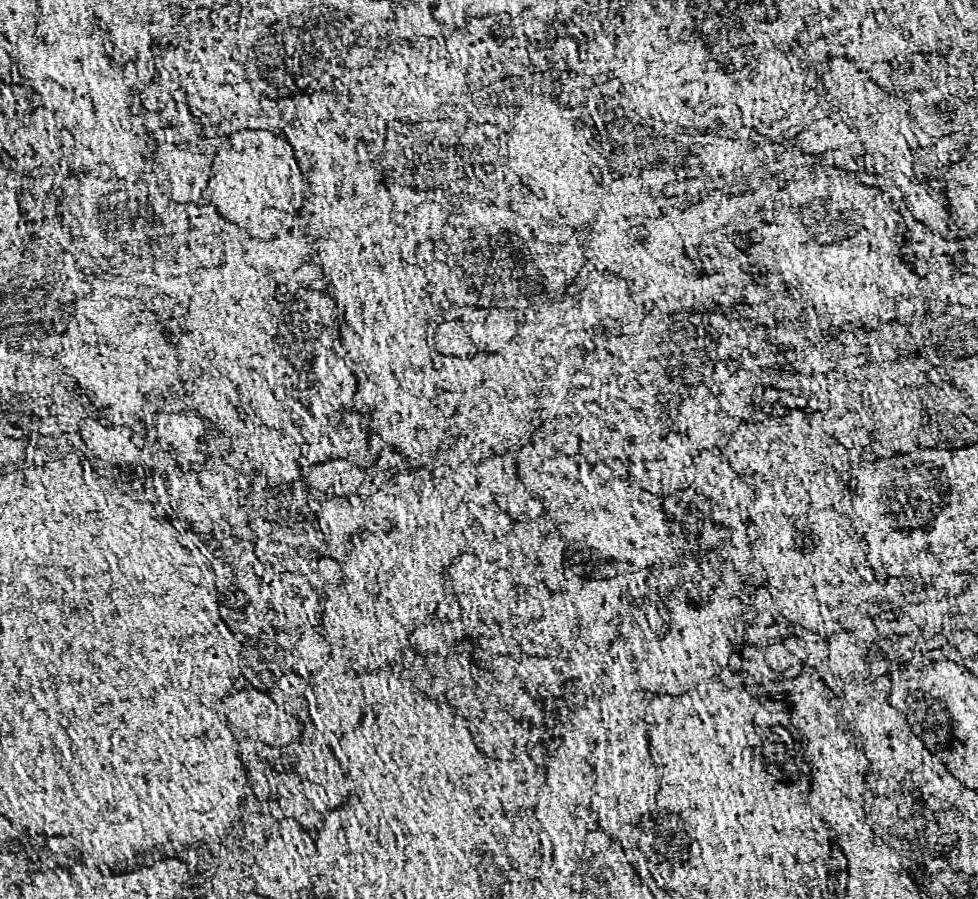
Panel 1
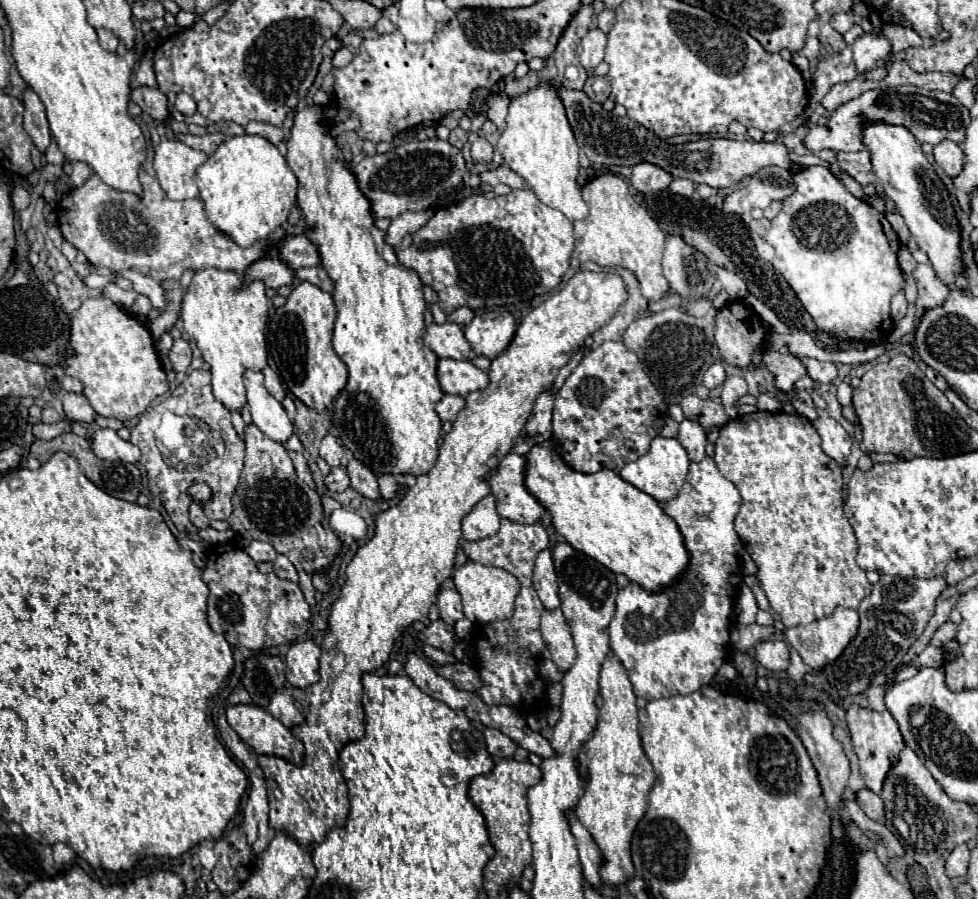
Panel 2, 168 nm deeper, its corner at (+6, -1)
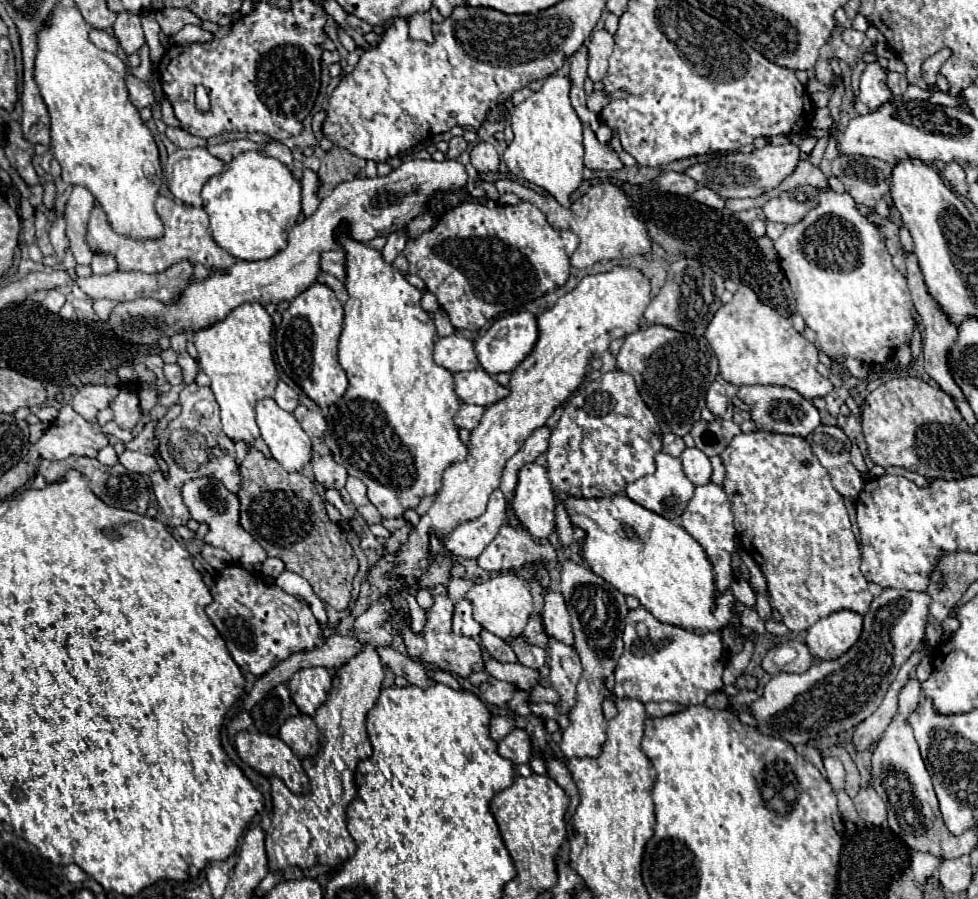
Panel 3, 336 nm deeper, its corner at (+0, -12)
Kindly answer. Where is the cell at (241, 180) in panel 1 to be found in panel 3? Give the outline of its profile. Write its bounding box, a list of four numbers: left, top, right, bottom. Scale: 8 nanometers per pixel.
[202,152,300,262]

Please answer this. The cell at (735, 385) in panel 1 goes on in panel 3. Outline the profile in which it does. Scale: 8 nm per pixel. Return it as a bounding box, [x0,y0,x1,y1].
[738,386,820,438]

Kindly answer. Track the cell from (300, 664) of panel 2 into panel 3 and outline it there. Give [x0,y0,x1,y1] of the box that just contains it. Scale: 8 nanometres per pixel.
[288,668,332,716]

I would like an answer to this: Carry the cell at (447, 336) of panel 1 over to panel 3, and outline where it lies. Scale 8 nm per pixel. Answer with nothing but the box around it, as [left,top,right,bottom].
[434,334,478,372]

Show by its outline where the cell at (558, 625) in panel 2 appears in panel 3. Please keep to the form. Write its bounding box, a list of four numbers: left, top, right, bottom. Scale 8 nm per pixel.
[550,638,582,714]

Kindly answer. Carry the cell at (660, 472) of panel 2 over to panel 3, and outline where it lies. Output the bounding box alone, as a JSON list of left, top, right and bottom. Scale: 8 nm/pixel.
[626,452,694,520]

